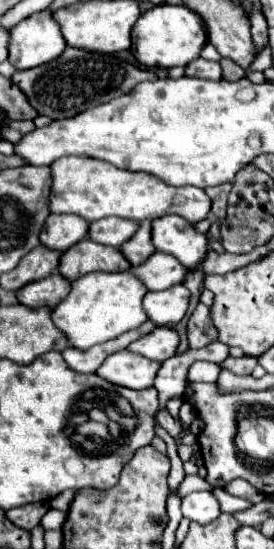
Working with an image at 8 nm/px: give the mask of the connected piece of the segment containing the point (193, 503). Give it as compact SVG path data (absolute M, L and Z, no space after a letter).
M192 492L182 498L182 514L198 524L208 524L218 518L220 504L212 492Z

